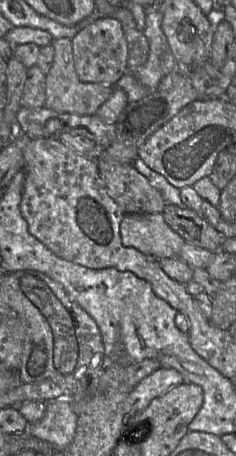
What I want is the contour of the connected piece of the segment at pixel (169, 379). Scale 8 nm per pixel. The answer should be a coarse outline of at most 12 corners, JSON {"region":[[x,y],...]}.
{"region":[[160,367],[126,398],[126,411],[140,413],[153,399],[181,384],[173,368]]}

